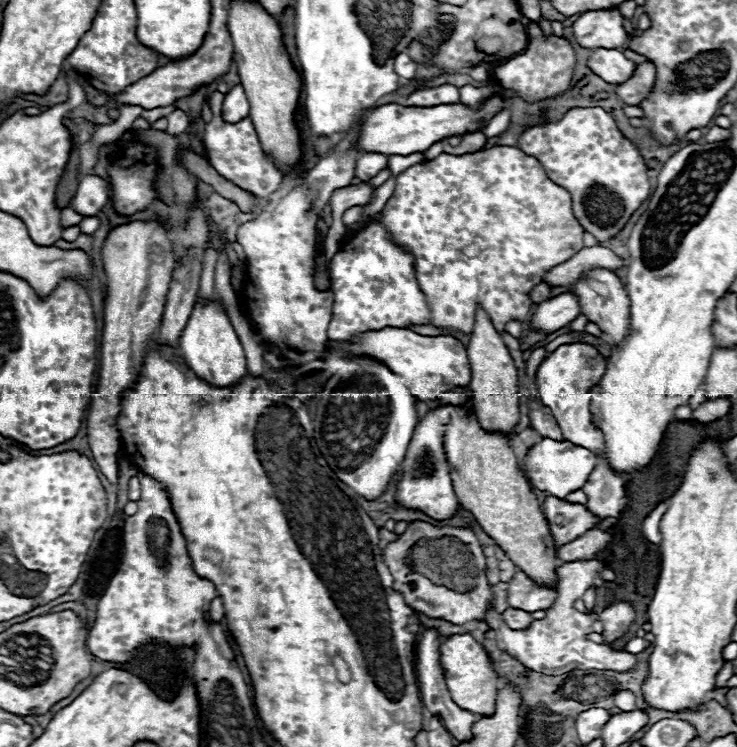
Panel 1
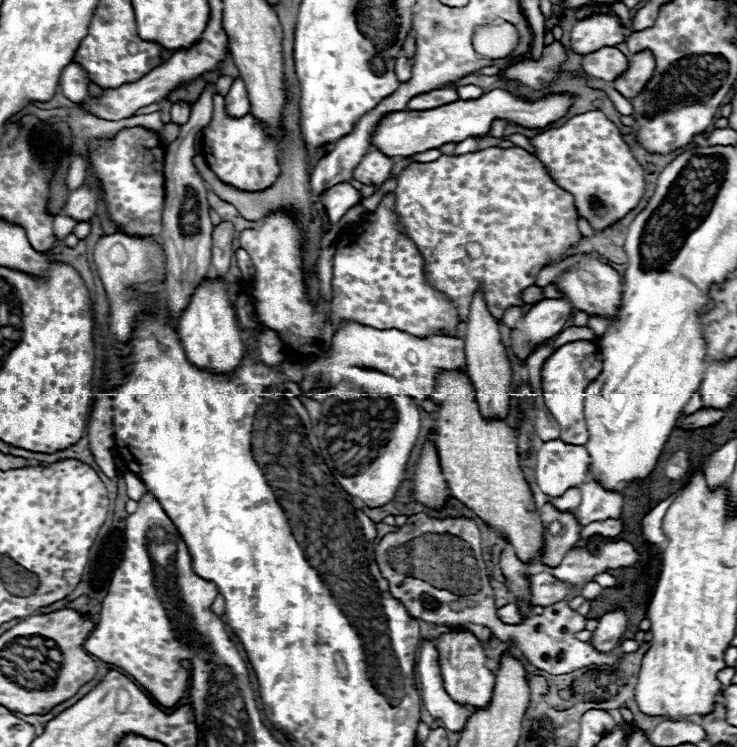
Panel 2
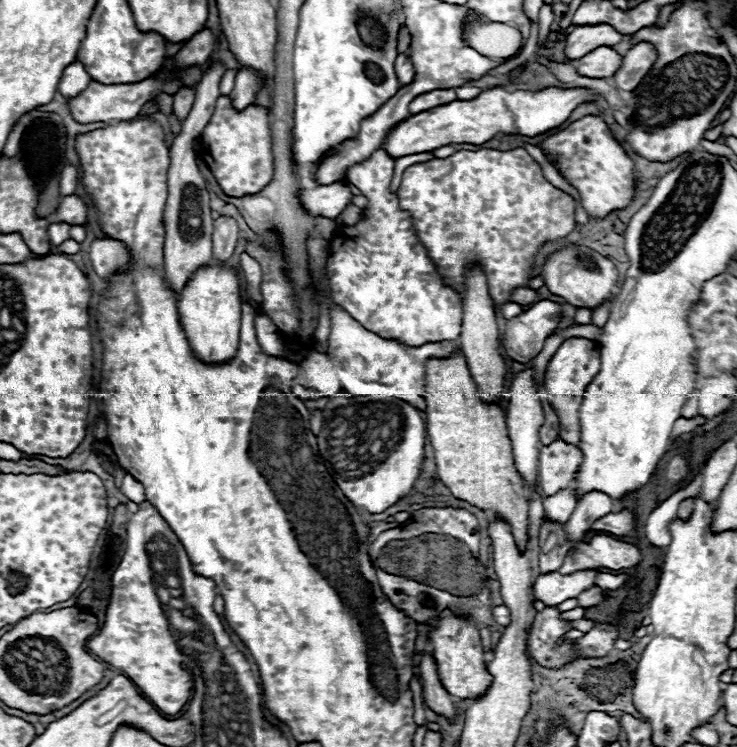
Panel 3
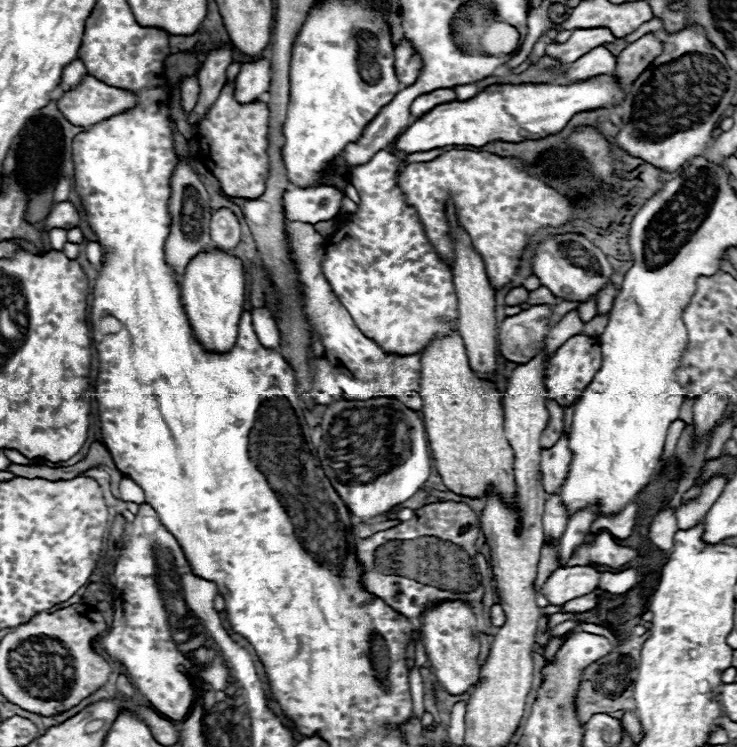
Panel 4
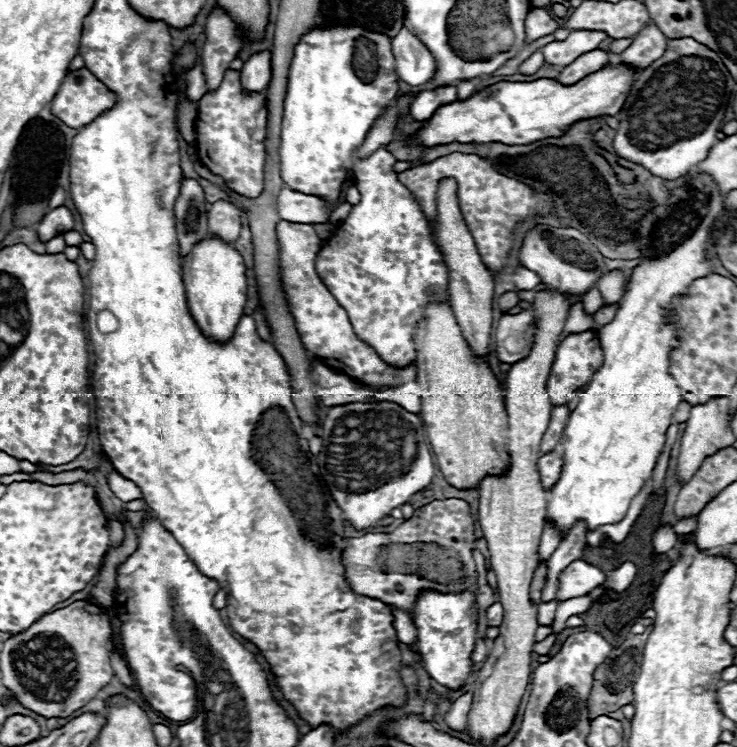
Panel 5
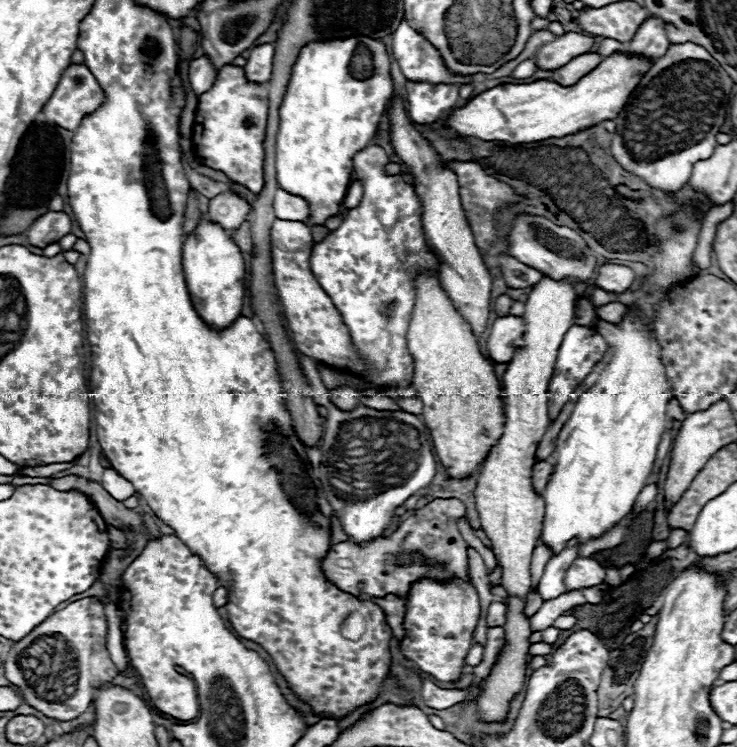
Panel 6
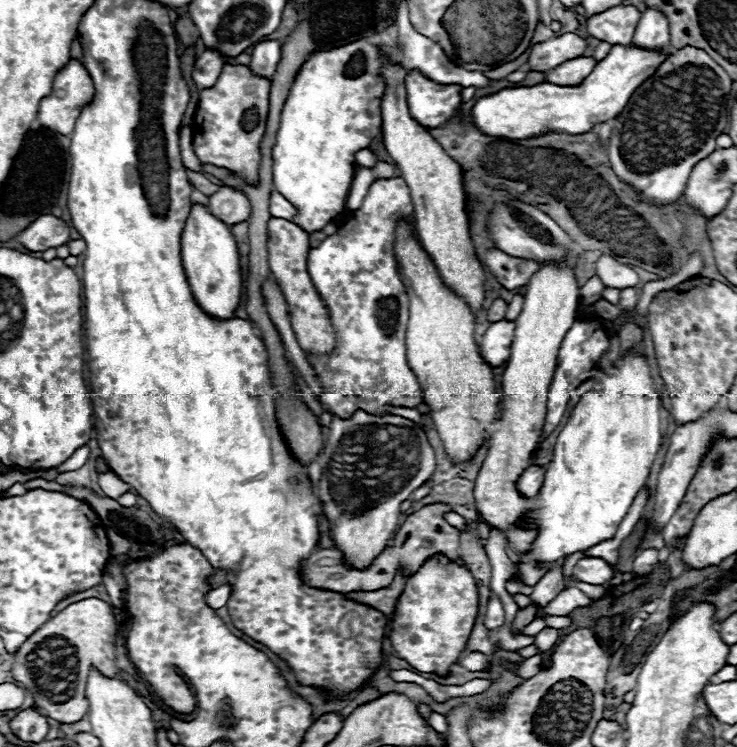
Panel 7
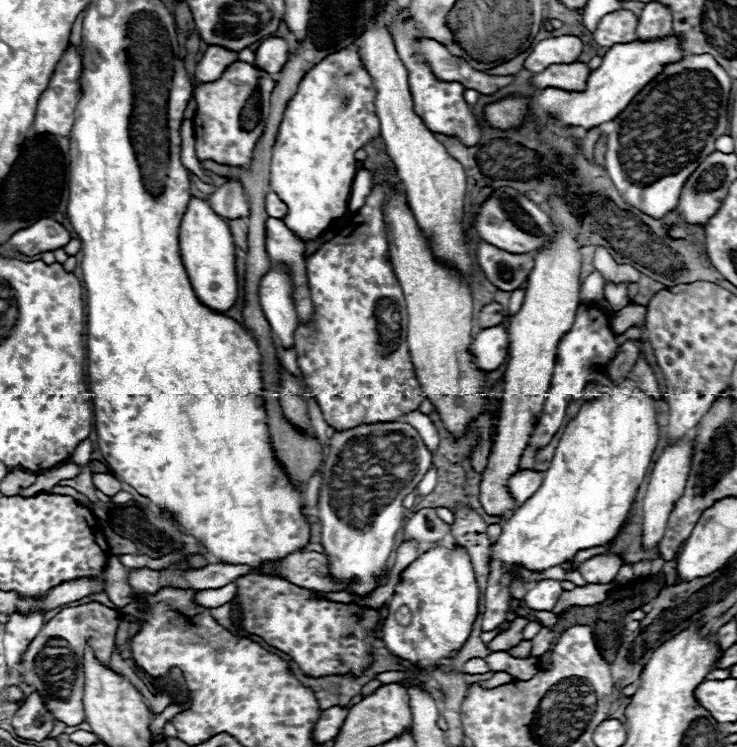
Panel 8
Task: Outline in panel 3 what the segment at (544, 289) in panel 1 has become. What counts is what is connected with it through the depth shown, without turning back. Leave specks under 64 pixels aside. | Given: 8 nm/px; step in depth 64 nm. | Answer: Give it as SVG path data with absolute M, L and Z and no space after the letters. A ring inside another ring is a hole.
M516 288L512 294L512 302L516 304L534 304L536 302L536 290L534 288Z

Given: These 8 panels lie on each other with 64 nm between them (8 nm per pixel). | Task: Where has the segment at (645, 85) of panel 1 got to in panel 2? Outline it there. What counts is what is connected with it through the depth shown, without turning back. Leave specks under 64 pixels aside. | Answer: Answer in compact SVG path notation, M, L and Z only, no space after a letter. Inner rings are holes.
M648 50L632 54L630 68L620 78L616 78L612 86L624 98L636 98L644 90L644 84L652 78L652 72L654 72L654 58Z

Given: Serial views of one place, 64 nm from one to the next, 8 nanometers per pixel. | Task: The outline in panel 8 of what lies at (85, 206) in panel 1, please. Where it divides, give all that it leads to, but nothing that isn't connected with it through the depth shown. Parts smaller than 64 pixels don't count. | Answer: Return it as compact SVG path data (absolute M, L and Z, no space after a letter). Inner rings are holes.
M40 218L32 226L16 232L10 238L10 246L26 256L36 256L48 250L56 250L66 246L68 242L70 242L68 230L52 218Z

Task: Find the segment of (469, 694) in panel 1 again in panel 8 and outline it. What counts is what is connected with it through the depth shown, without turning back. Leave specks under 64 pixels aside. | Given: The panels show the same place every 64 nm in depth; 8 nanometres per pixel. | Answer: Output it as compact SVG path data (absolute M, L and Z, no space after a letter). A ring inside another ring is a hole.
M436 546L420 554L418 560L404 570L402 582L388 604L388 616L380 628L380 638L398 658L410 660L418 668L438 668L442 658L452 658L468 640L478 616L478 596L474 570L466 550L460 546L456 550ZM400 606L408 606L412 612L412 622L408 626L400 626L394 620Z

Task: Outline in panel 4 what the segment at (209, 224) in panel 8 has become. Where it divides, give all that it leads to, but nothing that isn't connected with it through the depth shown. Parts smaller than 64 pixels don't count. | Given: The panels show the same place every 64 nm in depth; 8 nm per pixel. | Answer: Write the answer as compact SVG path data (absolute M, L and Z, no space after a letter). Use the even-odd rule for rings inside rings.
M210 250L198 254L186 268L180 282L180 296L186 318L196 340L208 350L224 354L232 350L238 338L238 324L244 312L244 266L240 258Z

